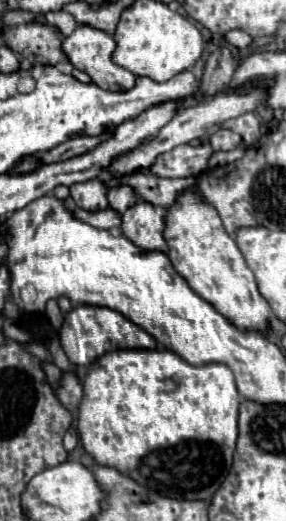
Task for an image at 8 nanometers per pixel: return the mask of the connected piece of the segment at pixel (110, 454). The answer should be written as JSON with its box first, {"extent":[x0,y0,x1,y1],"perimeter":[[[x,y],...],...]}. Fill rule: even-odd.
{"extent":[78,349,240,501],"perimeter":[[[118,349],[118,351],[108,351],[100,359],[96,359],[88,375],[84,379],[84,397],[78,407],[78,435],[80,441],[98,463],[116,467],[118,471],[130,475],[134,481],[138,481],[144,487],[150,487],[166,497],[174,499],[204,499],[210,501],[212,495],[218,491],[218,487],[224,483],[230,465],[232,465],[232,455],[236,449],[236,439],[238,439],[238,407],[240,407],[240,393],[234,383],[234,375],[226,365],[220,363],[210,363],[210,365],[190,365],[184,359],[180,359],[176,353],[168,349]]]}

